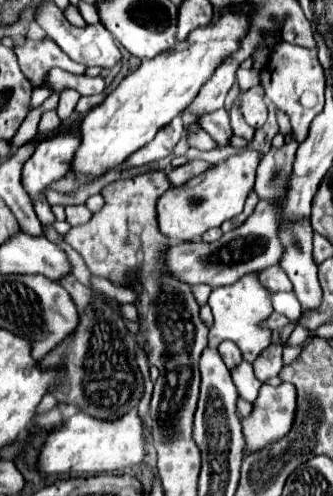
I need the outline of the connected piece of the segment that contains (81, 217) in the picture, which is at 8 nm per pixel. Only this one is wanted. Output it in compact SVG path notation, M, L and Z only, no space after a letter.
M68 205L68 207L64 207L64 213L66 213L66 221L72 227L74 225L82 225L92 217L92 213L84 205Z

